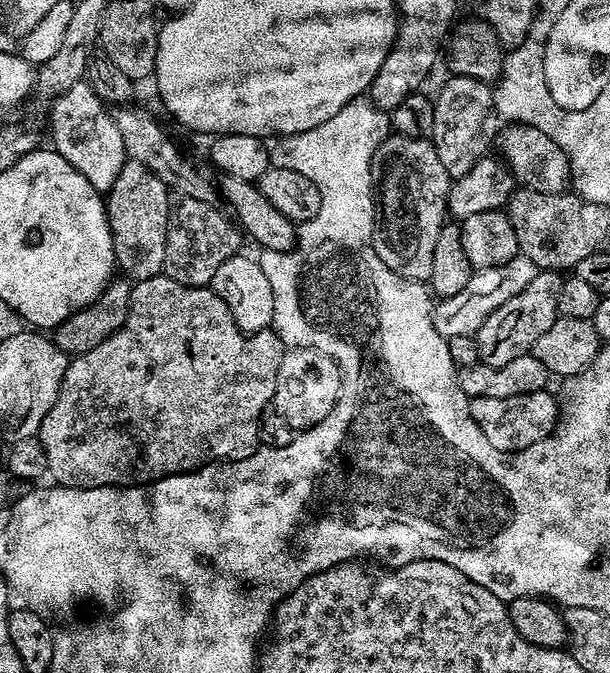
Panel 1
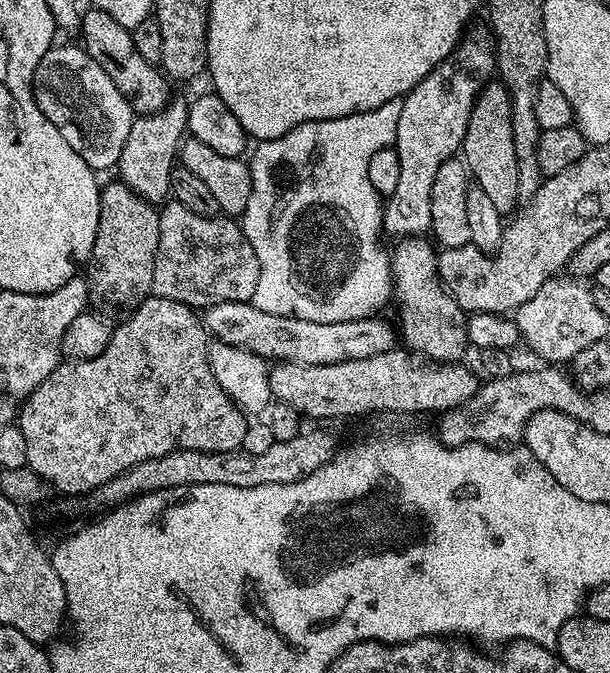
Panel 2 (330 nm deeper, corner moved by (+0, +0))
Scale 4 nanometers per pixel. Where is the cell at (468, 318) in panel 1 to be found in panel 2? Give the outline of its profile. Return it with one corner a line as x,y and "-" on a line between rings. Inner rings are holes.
222,302
203,309
202,323
208,329
209,337
226,342
230,346
245,348
263,356
268,362
287,362
289,364
333,364
358,358
370,358
386,350
397,347
398,332
384,320
365,318
347,320
333,324
319,324
303,320
291,314
279,316
266,314
252,303

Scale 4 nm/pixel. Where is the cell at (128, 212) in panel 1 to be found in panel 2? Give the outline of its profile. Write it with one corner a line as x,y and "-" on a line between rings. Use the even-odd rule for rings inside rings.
169,99
168,105
157,112
137,115
126,137
126,146
118,158
115,171
134,194
153,202
160,202
169,195
171,172
178,164
178,153
188,130
189,101
-
161,199
161,200
160,200

